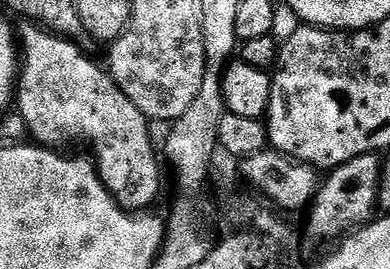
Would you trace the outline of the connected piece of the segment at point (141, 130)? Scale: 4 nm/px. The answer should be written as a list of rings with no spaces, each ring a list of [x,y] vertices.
[[[38,25],[23,26],[27,27],[18,28],[17,31],[17,39],[21,44],[21,66],[17,72],[17,114],[25,121],[28,136],[30,136],[36,144],[52,149],[67,149],[70,148],[67,147],[70,143],[79,143],[84,139],[84,141],[95,150],[93,162],[99,169],[99,176],[103,179],[103,184],[107,186],[109,193],[115,198],[116,203],[118,203],[124,211],[132,213],[146,212],[148,208],[150,208],[147,206],[159,195],[159,159],[155,156],[154,145],[151,144],[151,131],[147,128],[150,127],[149,120],[139,112],[137,105],[133,105],[133,101],[129,101],[129,97],[125,97],[125,93],[121,93],[121,89],[111,80],[110,74],[108,74],[102,66],[99,68],[89,56],[83,55],[83,51],[79,48],[80,44],[78,42],[63,39],[59,35],[54,35],[52,31],[48,31]]]

